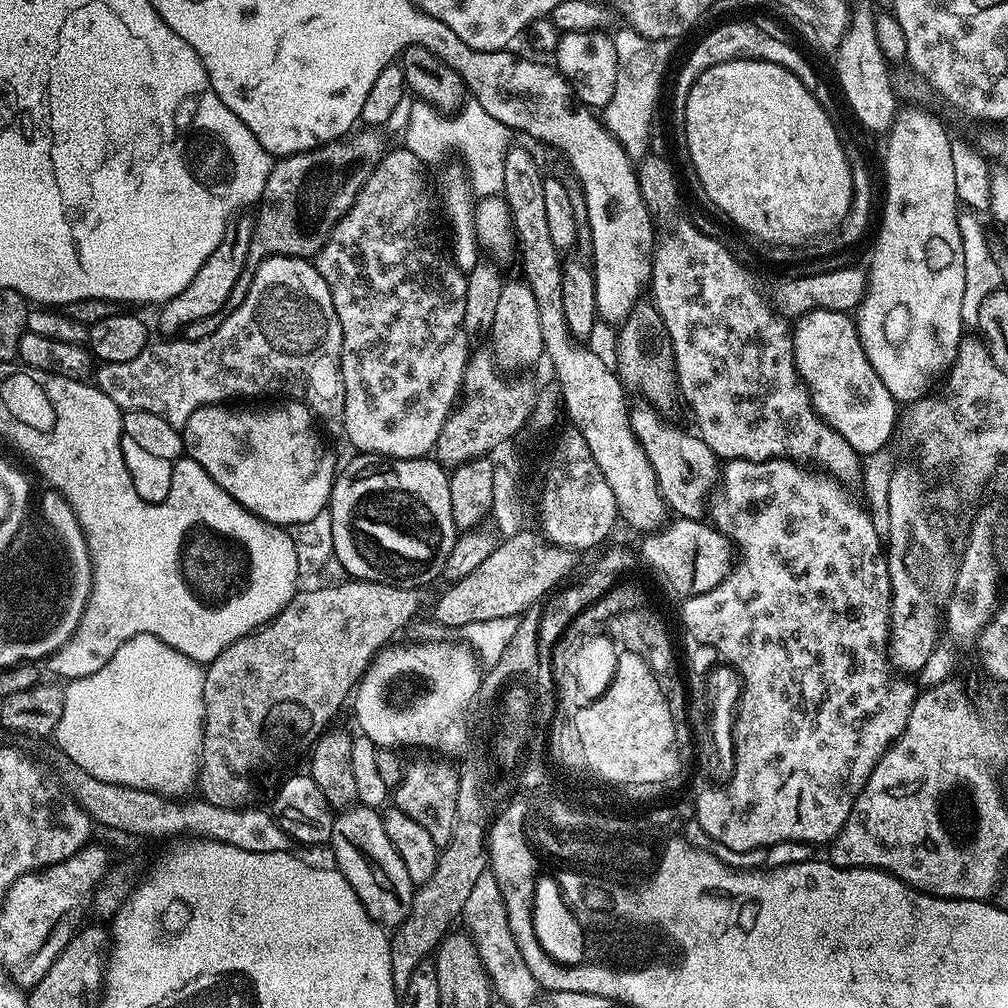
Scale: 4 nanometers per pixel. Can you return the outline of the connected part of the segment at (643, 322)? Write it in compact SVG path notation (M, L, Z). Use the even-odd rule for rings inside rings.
M641 302L632 309L628 319L619 325L620 331L620 368L618 375L629 389L637 388L649 401L657 402L663 396L677 391L676 367L672 362L672 347L668 334L664 331L655 304Z

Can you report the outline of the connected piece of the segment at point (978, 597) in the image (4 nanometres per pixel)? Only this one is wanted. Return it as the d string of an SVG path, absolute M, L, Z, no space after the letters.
M986 500L978 511L976 522L967 527L966 544L962 546L961 565L956 577L956 586L944 607L944 630L949 634L951 646L938 644L928 661L917 672L916 680L923 689L944 684L953 677L958 650L972 649L979 643L980 635L1000 606L998 580L1000 573L995 569L994 542L997 526L1002 521L1002 506L990 506Z

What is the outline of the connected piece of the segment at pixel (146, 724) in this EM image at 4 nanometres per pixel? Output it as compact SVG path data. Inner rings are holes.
M138 634L130 638L118 650L114 650L114 658L98 670L98 674L90 674L86 678L71 681L64 688L64 709L54 733L54 740L60 743L67 759L82 770L86 770L94 778L105 780L111 784L130 784L133 786L160 786L156 784L184 784L195 781L200 766L200 747L204 737L204 668L194 661L186 659L180 652L166 646L158 638L150 634Z

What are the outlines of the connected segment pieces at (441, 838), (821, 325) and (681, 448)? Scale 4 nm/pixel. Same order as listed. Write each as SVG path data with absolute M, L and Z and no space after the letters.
M428 754L425 760L412 760L403 765L400 773L400 783L394 789L394 804L402 810L402 814L406 814L410 818L414 818L414 822L418 822L428 831L430 838L434 838L434 842L438 846L446 845L450 842L450 838L454 834L454 806L458 806L458 782L460 781L460 772L451 764L451 759L437 758L435 755Z
M819 308L813 312L805 312L795 321L792 331L794 341L794 356L796 368L800 371L808 392L812 395L812 404L816 412L831 426L854 450L861 454L871 454L887 449L888 439L896 428L896 408L898 402L882 384L882 378L874 370L866 356L866 350L860 341L860 334L856 329L855 319L846 312L831 312Z
M633 403L628 413L632 423L632 433L636 441L642 446L651 468L655 472L659 492L663 496L665 505L681 519L697 520L703 517L706 505L718 478L720 464L718 457L712 453L710 446L695 431L687 432L676 424L667 424L653 405Z

